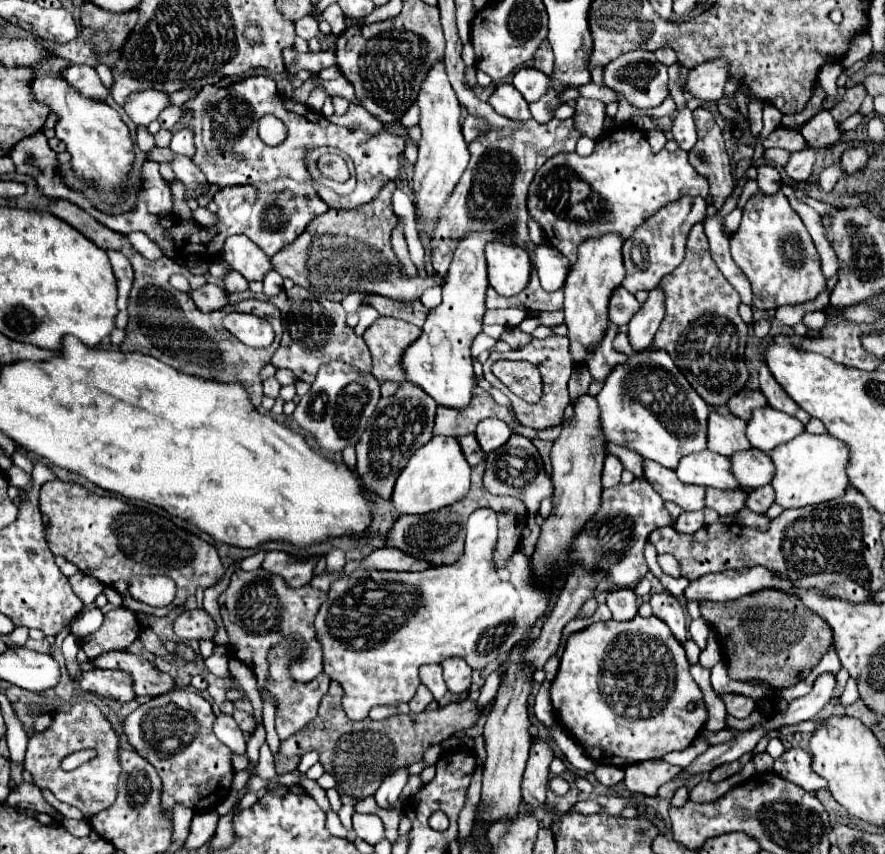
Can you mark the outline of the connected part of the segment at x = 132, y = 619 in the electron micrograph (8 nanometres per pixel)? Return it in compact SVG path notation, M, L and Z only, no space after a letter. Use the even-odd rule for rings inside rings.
M116 608L106 614L100 630L80 638L80 648L88 658L98 658L110 650L128 650L140 638L140 622L132 610Z

